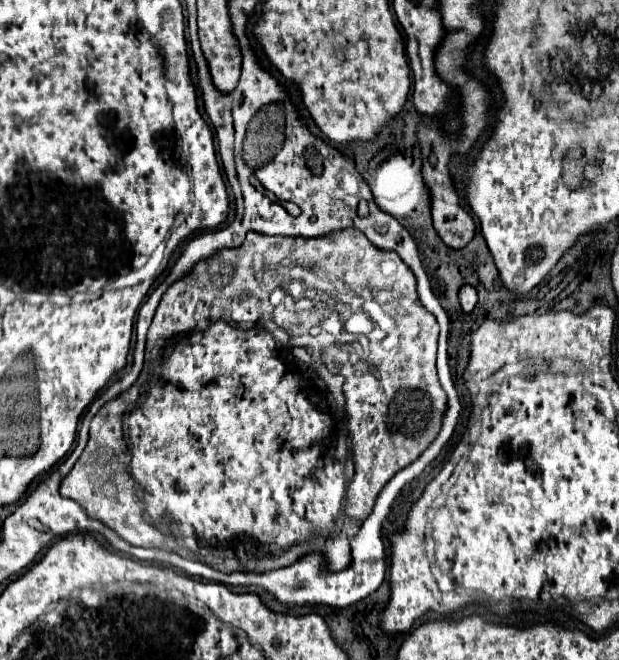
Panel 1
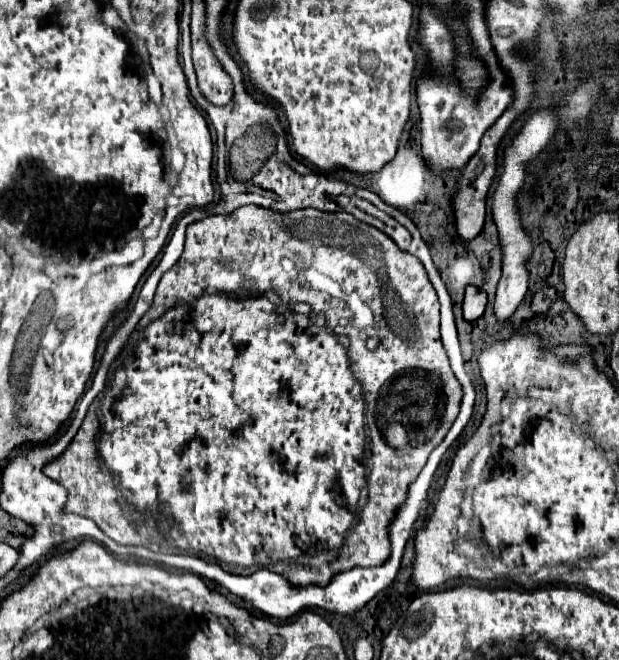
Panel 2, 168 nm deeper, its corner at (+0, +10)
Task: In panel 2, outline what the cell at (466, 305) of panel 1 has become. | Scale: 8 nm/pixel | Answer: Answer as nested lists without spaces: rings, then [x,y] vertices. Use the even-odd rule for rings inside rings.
[[[467,286],[465,302],[463,302],[463,316],[467,322],[473,322],[483,316],[487,306],[487,294],[475,286]]]

